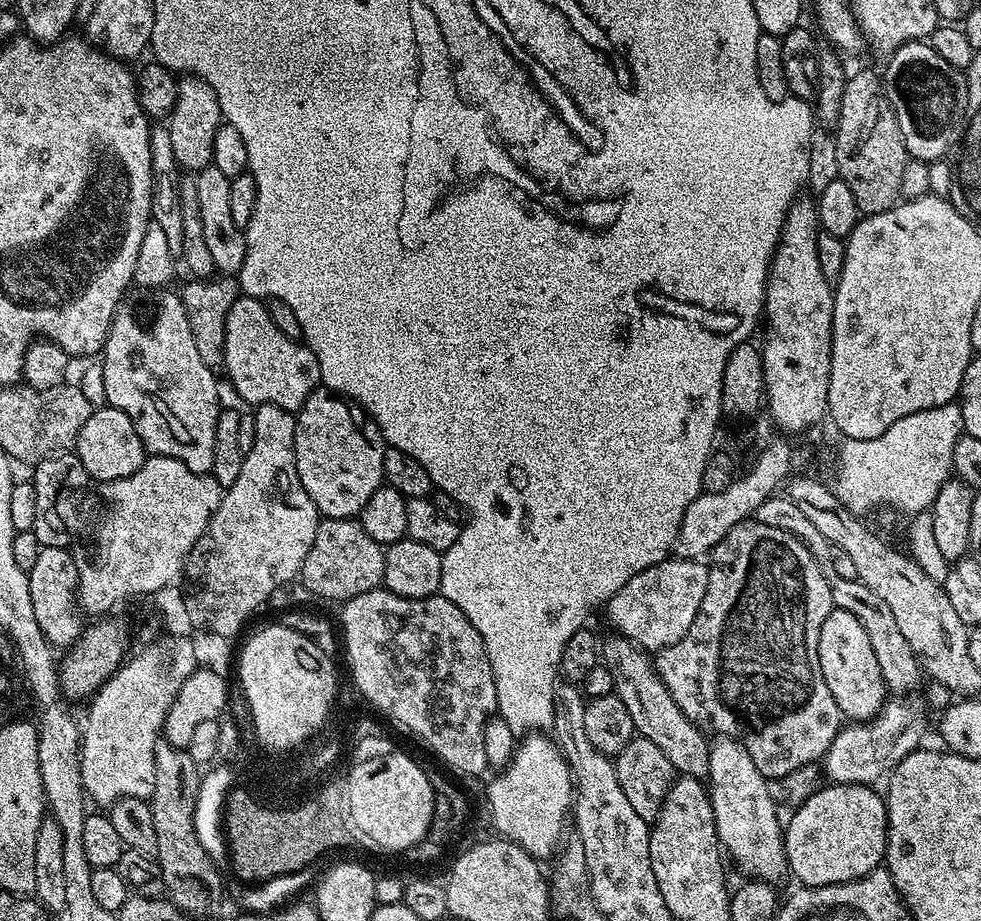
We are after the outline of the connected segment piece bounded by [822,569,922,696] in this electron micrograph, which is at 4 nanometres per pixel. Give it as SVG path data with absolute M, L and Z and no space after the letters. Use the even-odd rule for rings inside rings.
M836 569L822 572L827 585L830 586L833 607L844 609L854 614L863 624L866 636L870 639L874 656L878 661L880 673L883 676L885 689L896 696L904 696L922 681L922 669L919 660L910 648L909 642L902 635L890 606L874 590L858 579L843 578Z

